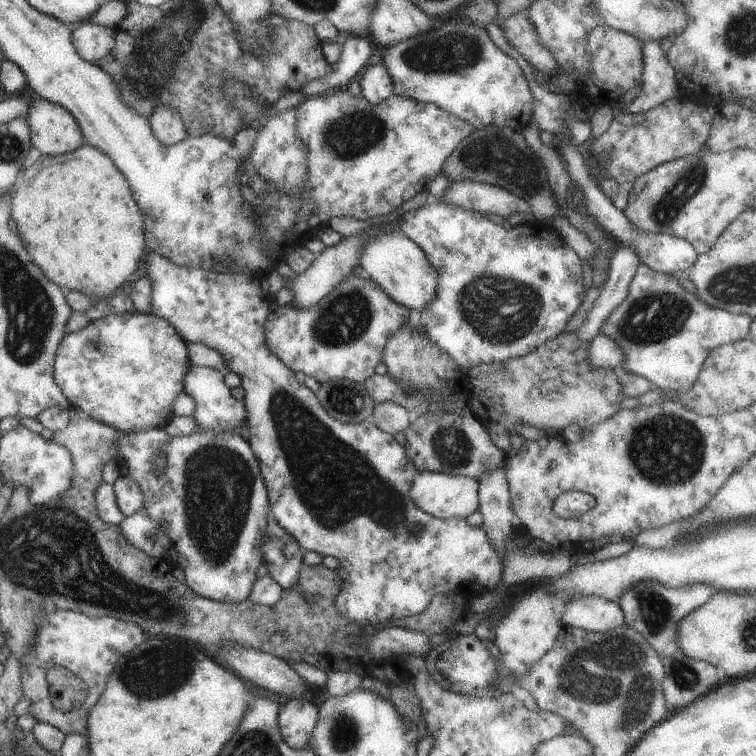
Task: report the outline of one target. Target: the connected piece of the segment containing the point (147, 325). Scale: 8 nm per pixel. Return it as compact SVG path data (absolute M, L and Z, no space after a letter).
M110 313L90 321L78 331L66 334L59 344L53 364L55 383L70 407L85 412L90 419L107 424L122 433L164 429L172 420L173 402L183 391L184 377L191 362L185 340L163 318L148 314Z

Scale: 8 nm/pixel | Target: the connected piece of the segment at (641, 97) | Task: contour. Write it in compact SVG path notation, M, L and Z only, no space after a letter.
M642 41L641 45L643 56L642 89L640 90L640 94L630 104L625 106L624 112L626 113L643 113L668 99L679 96L676 77L674 77L675 70L667 61L660 43L658 41Z

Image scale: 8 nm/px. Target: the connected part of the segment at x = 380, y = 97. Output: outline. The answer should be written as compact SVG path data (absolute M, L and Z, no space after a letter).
M379 60L369 64L358 76L358 81L361 86L362 98L370 104L383 103L393 95L391 76L383 62Z

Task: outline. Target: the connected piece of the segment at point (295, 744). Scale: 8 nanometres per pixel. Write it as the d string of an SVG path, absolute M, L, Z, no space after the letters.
M302 698L290 699L278 713L280 732L290 748L308 747L318 721L318 706Z

